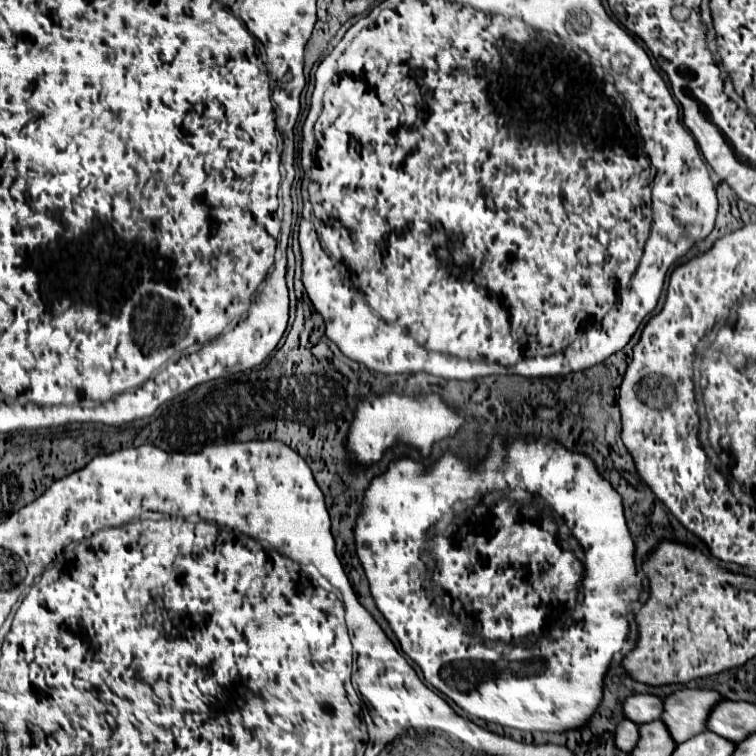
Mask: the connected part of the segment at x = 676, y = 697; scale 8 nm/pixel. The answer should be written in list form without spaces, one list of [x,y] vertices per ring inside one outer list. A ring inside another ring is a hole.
[[[680,689],[680,691],[676,691],[676,693],[672,693],[664,699],[662,721],[666,723],[666,727],[670,727],[670,735],[674,735],[674,741],[684,743],[684,741],[692,739],[694,735],[698,735],[706,729],[706,723],[708,723],[708,717],[710,717],[712,709],[722,699],[724,697],[714,689]]]

